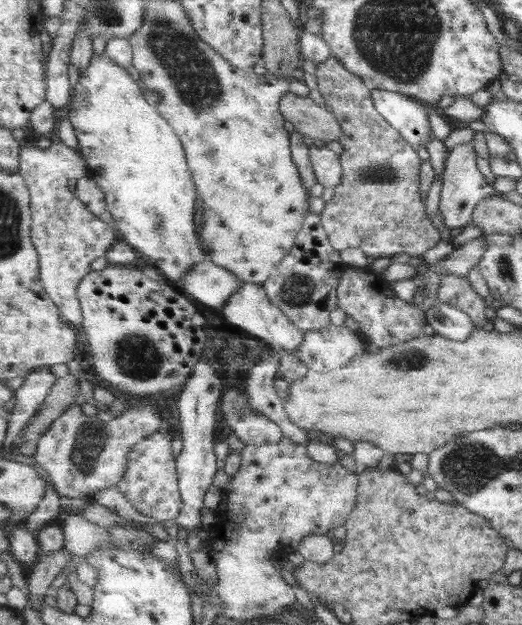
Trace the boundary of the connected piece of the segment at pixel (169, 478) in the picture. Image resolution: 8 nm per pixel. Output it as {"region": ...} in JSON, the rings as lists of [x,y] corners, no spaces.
{"region":[[[162,429],[136,443],[129,456],[127,471],[117,486],[139,513],[162,522],[176,521],[184,505],[179,489],[177,457],[172,454],[173,438],[170,432]]]}

